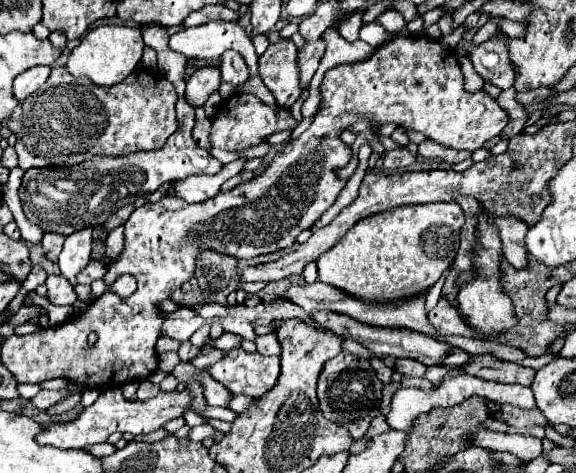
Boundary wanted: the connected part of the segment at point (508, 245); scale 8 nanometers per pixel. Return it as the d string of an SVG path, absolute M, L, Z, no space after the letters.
M489 217L489 223L493 223L499 231L501 243L503 243L503 255L515 269L523 269L527 265L527 247L525 247L525 233L527 225L521 219L509 217Z

